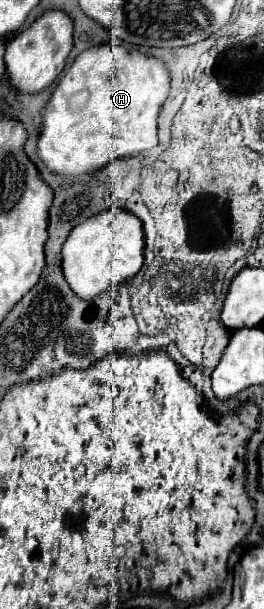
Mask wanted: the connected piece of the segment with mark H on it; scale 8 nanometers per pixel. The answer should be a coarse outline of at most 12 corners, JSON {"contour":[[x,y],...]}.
{"contour":[[89,47],[41,111],[41,161],[77,177],[157,145],[171,75]]}

